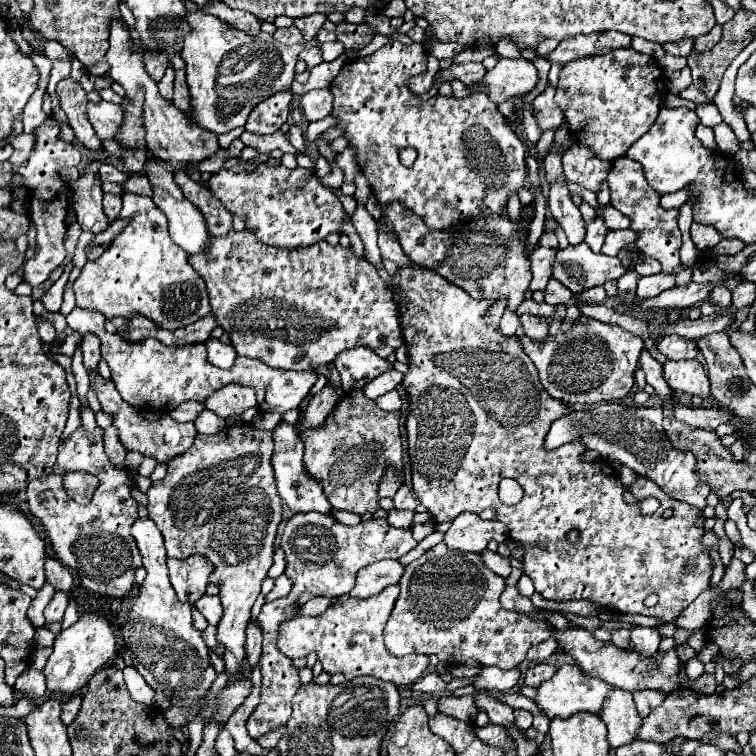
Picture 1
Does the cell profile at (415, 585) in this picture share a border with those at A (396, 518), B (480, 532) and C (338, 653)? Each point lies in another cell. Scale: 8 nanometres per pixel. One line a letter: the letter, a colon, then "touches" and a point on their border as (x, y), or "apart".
A: apart
B: touches (458, 549)
C: touches (385, 626)

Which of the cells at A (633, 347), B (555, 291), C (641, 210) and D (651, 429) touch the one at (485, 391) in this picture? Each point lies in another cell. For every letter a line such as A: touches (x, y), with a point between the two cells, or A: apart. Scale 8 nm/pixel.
A: touches (538, 374)
B: apart
C: apart
D: touches (564, 443)

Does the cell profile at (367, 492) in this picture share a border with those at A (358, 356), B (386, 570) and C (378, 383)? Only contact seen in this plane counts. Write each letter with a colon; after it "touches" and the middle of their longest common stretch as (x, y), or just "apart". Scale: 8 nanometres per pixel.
A: touches (353, 390)
B: apart
C: touches (366, 395)

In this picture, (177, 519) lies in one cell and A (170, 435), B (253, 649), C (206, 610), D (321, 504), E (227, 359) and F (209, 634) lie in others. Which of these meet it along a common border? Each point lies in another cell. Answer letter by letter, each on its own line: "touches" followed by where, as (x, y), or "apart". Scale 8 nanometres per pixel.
A: touches (184, 451)
B: touches (244, 646)
C: touches (222, 610)
D: touches (273, 468)
E: apart
F: touches (217, 640)

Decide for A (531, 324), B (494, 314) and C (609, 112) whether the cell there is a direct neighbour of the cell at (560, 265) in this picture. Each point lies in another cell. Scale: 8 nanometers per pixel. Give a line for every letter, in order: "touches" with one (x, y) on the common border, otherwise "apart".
A: apart
B: apart
C: apart

